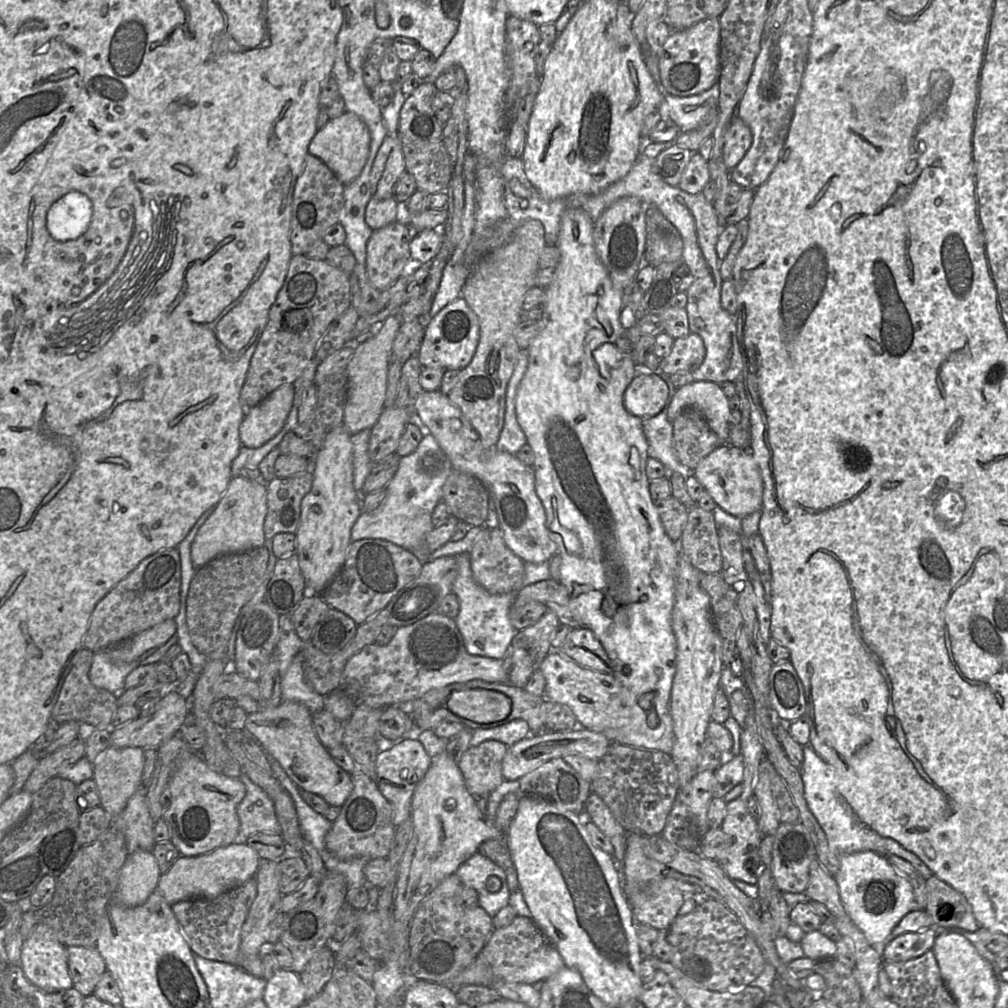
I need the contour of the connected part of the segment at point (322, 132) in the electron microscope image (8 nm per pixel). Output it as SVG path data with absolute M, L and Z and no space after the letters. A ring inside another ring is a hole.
M345 111L317 131L308 146L308 154L320 159L343 184L349 184L361 173L370 150L370 133L365 123L354 113Z

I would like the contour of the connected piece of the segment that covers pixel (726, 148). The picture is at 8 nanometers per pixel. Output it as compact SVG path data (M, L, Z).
M735 116L725 133L723 146L723 162L729 170L742 160L752 141L753 136L749 126Z

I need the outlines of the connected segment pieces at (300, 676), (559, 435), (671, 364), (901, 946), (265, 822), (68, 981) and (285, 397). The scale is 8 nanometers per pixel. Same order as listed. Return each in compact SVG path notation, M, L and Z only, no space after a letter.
M300 650L287 672L281 677L281 700L299 702L313 714L324 709L325 698L306 683L303 672L303 654Z
M569 208L562 215L556 243L561 253L561 259L552 282L545 290L545 299L542 304L543 314L538 322L538 333L528 347L527 370L517 388L515 397L516 419L526 436L527 444L534 453L532 467L535 473L535 491L545 509L547 530L561 557L558 582L568 590L571 609L577 611L582 626L590 629L601 642L613 662L612 674L635 695L640 695L639 706L643 710L655 709L658 715L667 715L670 713L668 705L676 672L676 641L671 626L671 614L680 550L677 542L672 541L666 534L650 496L650 480L646 474L646 461L649 457L648 444L642 421L629 413L624 406L624 393L636 376L636 365L633 359L633 347L631 348L627 337L627 329L620 322L622 294L614 288L607 269L597 254L593 239L594 226L595 222L590 215L581 208Z
M690 332L674 340L670 353L661 359L660 369L672 375L676 372L693 372L703 363L706 348L702 338Z
M936 927L904 933L894 938L882 950L883 963L905 962L931 950L936 939Z
M242 773L239 779L246 787L246 795L237 807L240 828L234 843L245 843L249 837L259 832L280 834L281 827L273 801L247 775Z
M37 923L24 940L20 966L29 982L44 992L56 994L73 987L67 947L45 924Z
M292 385L274 390L248 413L239 427L242 446L259 448L274 438L284 426L294 400Z

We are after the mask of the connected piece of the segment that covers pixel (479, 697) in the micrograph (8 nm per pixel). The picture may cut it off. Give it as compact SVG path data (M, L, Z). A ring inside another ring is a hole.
M474 688L453 692L447 706L457 716L479 724L490 724L505 719L512 703L501 692Z

